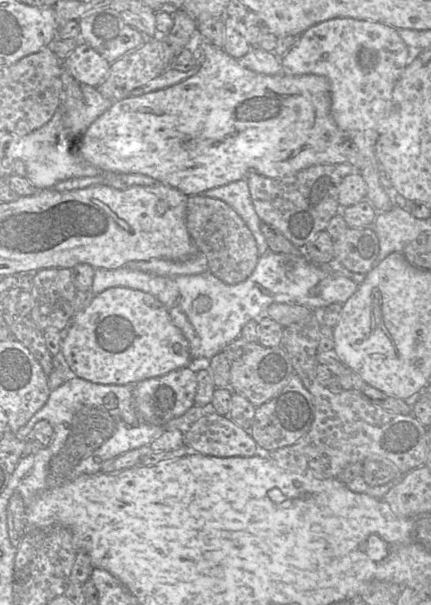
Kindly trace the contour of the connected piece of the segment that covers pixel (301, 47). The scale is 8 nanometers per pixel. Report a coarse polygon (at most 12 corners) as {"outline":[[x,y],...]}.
{"outline":[[336,17],[305,30],[283,74],[327,79],[362,156],[366,199],[393,207],[375,146],[412,51],[392,26]]}

